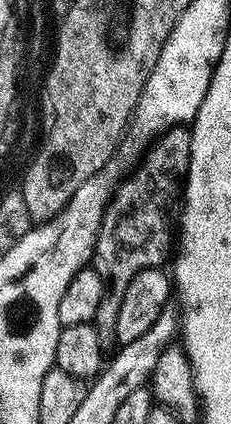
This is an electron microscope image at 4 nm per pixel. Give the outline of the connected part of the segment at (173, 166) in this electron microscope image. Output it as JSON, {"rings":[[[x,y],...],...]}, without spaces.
{"rings":[[[182,125],[171,127],[158,136],[133,174],[114,192],[106,207],[92,260],[92,269],[106,287],[106,296],[100,301],[100,309],[96,309],[93,322],[104,349],[115,346],[117,314],[120,313],[121,298],[132,277],[142,269],[161,268],[165,259],[167,262],[171,258],[172,240],[176,235],[176,208],[189,170],[190,131]]]}

